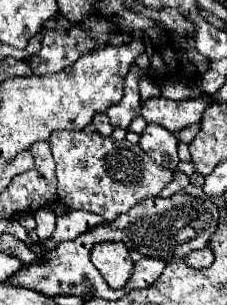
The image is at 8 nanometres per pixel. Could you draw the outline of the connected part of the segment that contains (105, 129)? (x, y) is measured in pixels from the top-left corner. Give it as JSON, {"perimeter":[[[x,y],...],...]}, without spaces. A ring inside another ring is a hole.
{"perimeter":[[[105,113],[95,115],[93,125],[95,125],[95,131],[97,131],[99,135],[103,135],[103,137],[109,137],[109,135],[111,135],[111,131],[113,131],[113,127],[109,125],[109,119],[107,119],[107,115],[105,115]]]}

